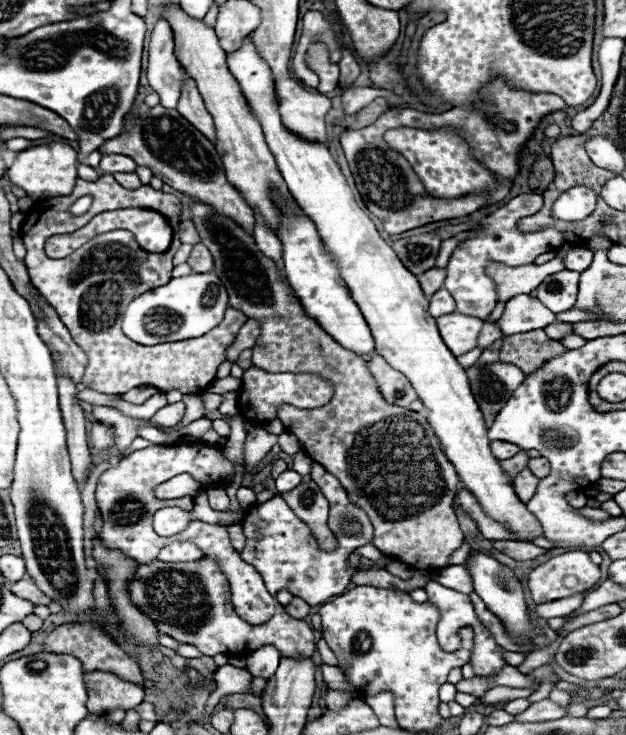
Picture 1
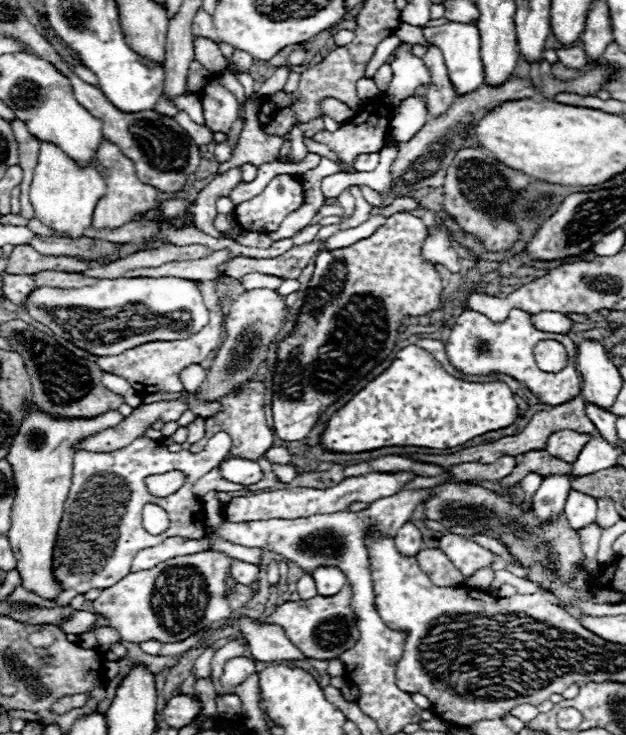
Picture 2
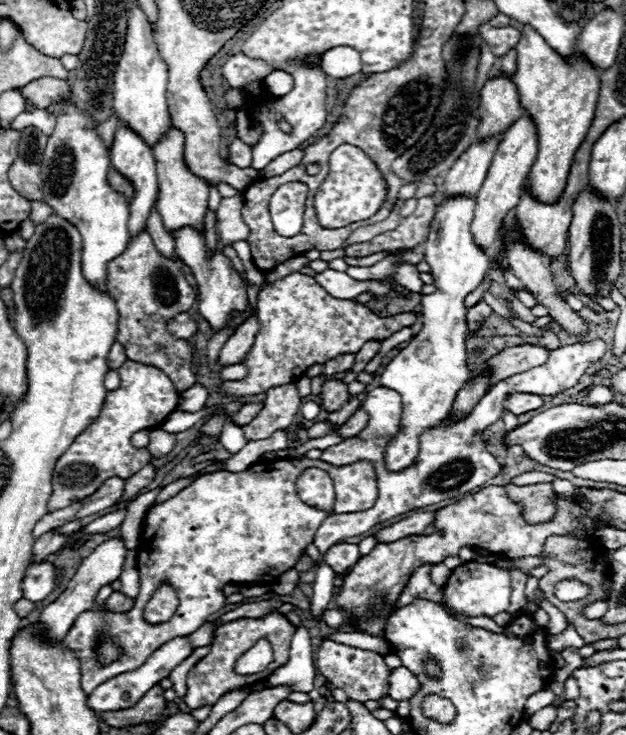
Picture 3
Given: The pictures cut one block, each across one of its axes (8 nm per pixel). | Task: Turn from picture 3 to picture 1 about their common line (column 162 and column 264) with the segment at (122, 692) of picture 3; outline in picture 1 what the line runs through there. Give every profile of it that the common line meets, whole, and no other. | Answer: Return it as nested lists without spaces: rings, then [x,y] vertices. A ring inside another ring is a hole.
[[[272,644],[264,646],[264,648],[256,648],[256,652],[250,652],[246,656],[246,668],[252,676],[256,678],[272,678],[276,668],[280,662],[280,652],[276,652],[276,648],[272,648]]]

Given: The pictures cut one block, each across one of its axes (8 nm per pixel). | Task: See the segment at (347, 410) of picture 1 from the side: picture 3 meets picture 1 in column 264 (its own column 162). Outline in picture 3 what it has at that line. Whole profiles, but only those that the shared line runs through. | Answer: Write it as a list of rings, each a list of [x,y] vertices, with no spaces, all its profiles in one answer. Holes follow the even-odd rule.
[[[142,232],[142,236],[134,238],[128,248],[108,264],[108,294],[116,300],[120,314],[116,340],[124,344],[126,358],[166,372],[178,394],[192,388],[196,384],[192,346],[166,330],[168,320],[188,312],[196,302],[194,290],[182,274],[182,262],[160,256],[148,232]]]

